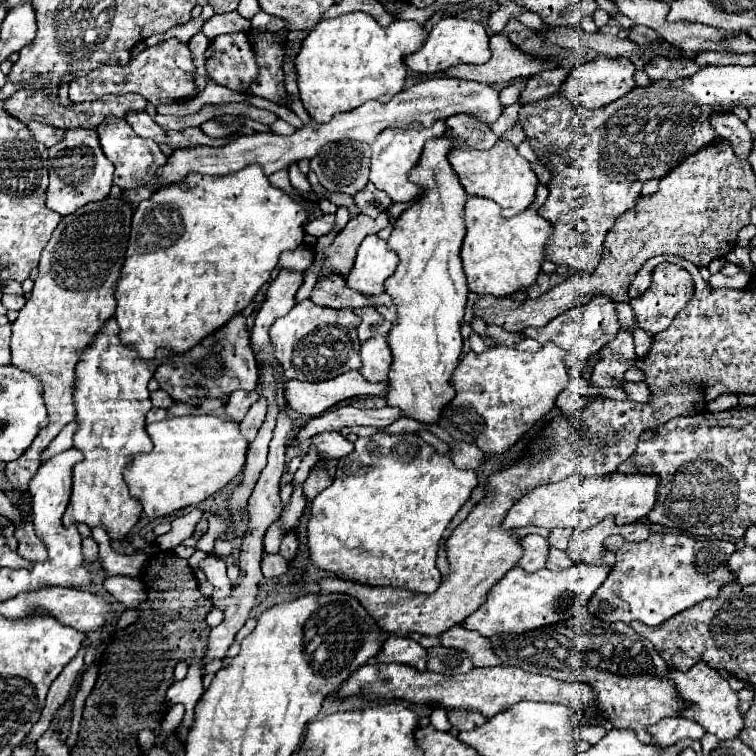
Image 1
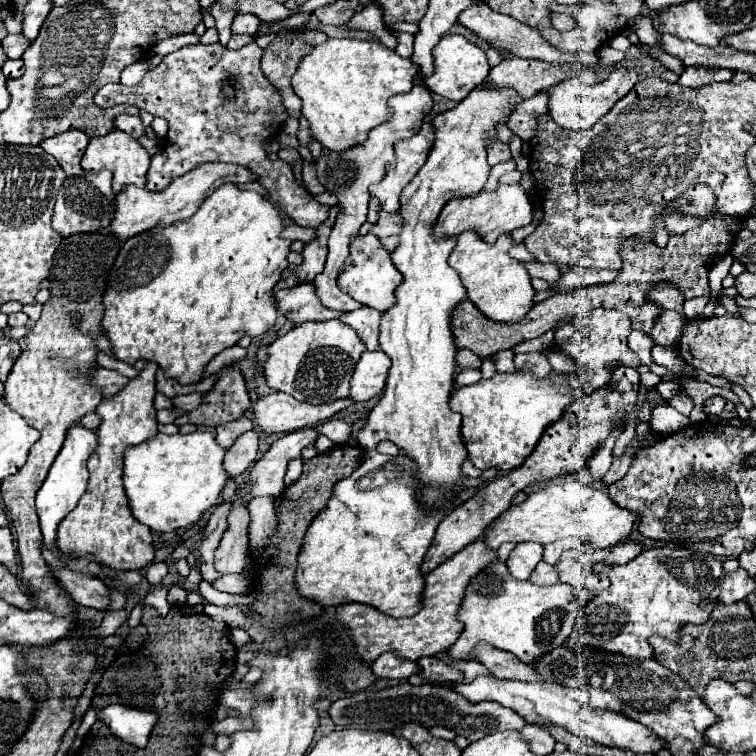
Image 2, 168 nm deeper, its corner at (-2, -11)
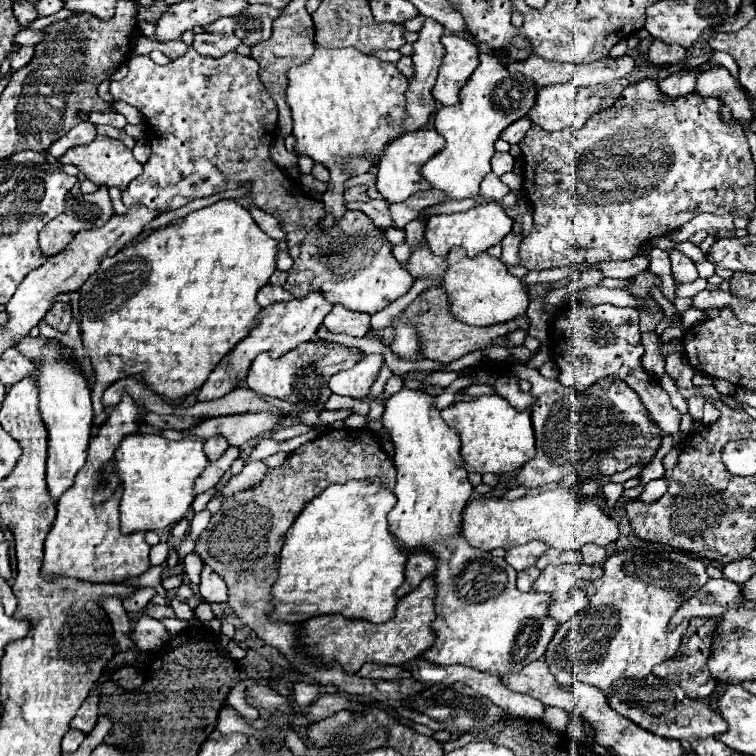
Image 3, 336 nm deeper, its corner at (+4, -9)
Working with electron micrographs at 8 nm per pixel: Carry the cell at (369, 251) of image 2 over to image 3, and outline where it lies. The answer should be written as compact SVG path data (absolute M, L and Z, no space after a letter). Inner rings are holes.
M189 47L183 57L163 67L155 65L149 57L143 55L135 55L133 59L129 59L127 67L129 73L125 75L125 79L111 81L111 95L113 99L121 99L143 113L147 125L147 141L151 145L151 157L145 163L143 173L131 181L127 191L123 191L123 203L127 207L147 205L147 209L159 209L159 213L163 213L169 209L179 209L199 197L209 197L227 189L251 185L247 195L253 199L253 203L269 215L277 217L285 227L293 267L287 271L287 281L283 287L291 291L295 299L307 297L307 293L319 289L333 305L343 305L351 311L373 315L411 289L413 277L397 263L397 259L393 257L393 245L365 213L347 211L325 233L321 229L321 221L325 219L323 203L299 193L297 183L291 181L271 161L269 147L273 143L273 137L277 135L277 107L259 81L259 65L251 57L241 57L231 51L221 59L213 59L199 55L193 47Z

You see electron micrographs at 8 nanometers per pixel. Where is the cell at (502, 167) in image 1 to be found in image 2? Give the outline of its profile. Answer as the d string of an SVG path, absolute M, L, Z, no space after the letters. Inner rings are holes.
M499 183L495 191L483 189L481 193L473 195L473 197L451 199L443 207L443 211L437 219L435 235L437 237L447 237L447 235L459 235L467 229L475 229L477 233L481 233L483 239L493 243L493 241L497 241L497 235L511 233L513 229L523 227L531 221L533 221L533 207L531 207L527 191L519 183Z

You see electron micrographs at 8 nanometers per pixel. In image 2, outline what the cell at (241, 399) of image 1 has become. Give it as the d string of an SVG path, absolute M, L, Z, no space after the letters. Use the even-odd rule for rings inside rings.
M243 415L241 419L235 419L235 421L229 421L229 423L219 425L219 427L217 427L217 433L215 433L215 439L217 439L217 443L219 443L221 447L229 449L229 447L237 441L239 435L243 435L245 431L249 431L249 429L253 429L253 427L255 427L253 419L251 419L249 415Z

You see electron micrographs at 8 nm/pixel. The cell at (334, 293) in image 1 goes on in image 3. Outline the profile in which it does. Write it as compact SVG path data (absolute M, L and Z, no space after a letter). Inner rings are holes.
M265 285L257 293L257 303L261 307L267 307L267 305L273 305L279 301L291 301L291 299L293 299L293 295L289 291L285 291L283 287L277 287L277 285Z

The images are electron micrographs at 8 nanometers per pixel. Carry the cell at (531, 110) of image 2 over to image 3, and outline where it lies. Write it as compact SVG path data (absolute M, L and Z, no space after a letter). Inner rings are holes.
M521 117L519 121L515 121L515 123L511 123L507 129L503 129L501 139L507 141L509 145L515 145L515 143L519 143L519 141L525 137L525 133L527 133L529 127L531 127L531 121L529 121L527 117Z

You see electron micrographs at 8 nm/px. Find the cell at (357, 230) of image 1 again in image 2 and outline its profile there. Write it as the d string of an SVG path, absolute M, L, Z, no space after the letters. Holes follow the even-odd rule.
M387 211L379 213L379 221L371 229L371 233L375 237L397 235L399 231L401 231L401 217L399 217L399 213L387 213Z

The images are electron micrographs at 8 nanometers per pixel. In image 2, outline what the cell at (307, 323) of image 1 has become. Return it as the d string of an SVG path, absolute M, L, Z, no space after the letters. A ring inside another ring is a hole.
M339 319L305 321L269 345L269 359L265 363L267 385L313 405L343 399L349 395L353 367L365 349L357 333Z

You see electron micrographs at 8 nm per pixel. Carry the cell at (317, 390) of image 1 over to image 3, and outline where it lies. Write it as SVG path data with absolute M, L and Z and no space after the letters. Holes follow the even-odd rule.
M243 413L243 415L229 415L229 417L213 417L213 419L205 419L199 425L195 425L193 429L189 429L189 433L193 437L201 437L203 441L213 437L213 435L223 435L229 445L243 445L249 439L271 431L275 425L279 423L279 417L271 415L271 413Z

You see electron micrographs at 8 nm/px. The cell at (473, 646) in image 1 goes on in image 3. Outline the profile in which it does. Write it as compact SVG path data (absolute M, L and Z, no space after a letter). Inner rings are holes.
M543 659L529 663L519 673L505 675L503 683L511 691L527 693L535 699L539 699L543 705L553 705L568 713L567 737L571 737L577 743L591 743L591 735L583 733L579 729L579 717L575 717L575 699L569 691L557 685L555 677L549 673L549 667Z

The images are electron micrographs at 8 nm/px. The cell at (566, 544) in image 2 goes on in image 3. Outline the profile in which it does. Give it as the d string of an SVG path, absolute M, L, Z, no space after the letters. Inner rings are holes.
M549 549L543 557L539 557L537 567L543 571L547 565L559 565L559 563L573 563L571 555L567 551L559 551L559 549Z

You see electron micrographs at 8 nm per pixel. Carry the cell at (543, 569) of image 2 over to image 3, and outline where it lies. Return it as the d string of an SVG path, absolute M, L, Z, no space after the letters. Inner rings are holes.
M533 565L533 567L527 567L527 569L523 569L519 575L517 575L517 587L521 589L521 591L531 591L531 585L535 583L535 579L539 577L539 569Z

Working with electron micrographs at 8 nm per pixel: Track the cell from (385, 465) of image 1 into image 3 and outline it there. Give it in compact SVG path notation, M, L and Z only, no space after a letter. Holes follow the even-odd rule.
M347 481L329 485L317 495L303 513L299 513L295 525L287 531L287 541L279 559L279 581L271 589L274 608L271 620L302 623L317 615L341 613L345 619L363 619L371 623L385 623L393 619L397 605L397 587L403 583L403 569L407 553L401 551L389 533L387 513L397 503L397 497L379 485L379 481Z

